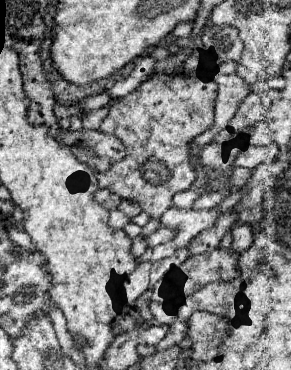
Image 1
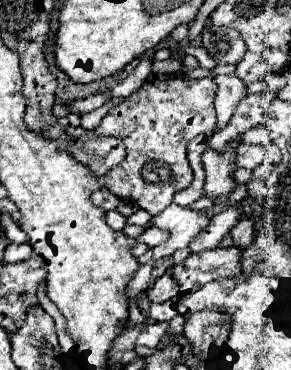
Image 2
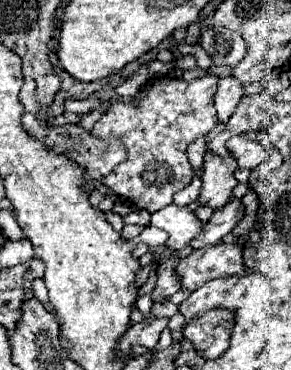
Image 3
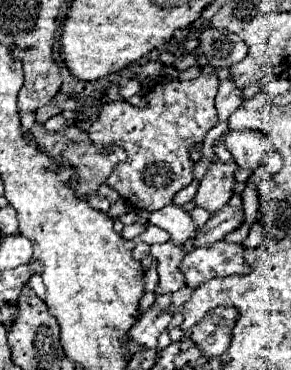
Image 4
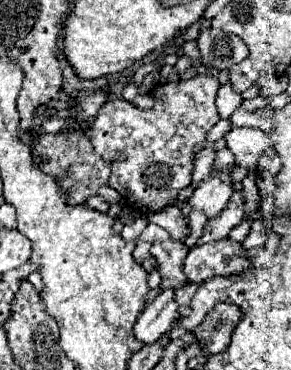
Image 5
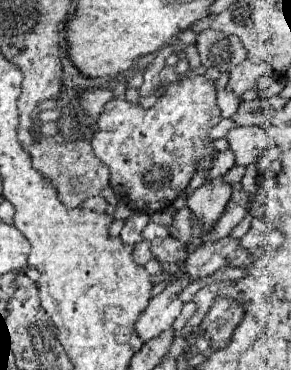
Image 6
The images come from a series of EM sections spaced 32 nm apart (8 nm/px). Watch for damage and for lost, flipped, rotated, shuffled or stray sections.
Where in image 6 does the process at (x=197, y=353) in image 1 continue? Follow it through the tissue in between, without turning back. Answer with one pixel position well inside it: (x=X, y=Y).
(x=218, y=324)

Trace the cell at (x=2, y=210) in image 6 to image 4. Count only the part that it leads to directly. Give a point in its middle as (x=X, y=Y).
(x=5, y=218)

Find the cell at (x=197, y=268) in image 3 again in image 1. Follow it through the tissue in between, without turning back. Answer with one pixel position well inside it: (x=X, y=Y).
(x=218, y=266)

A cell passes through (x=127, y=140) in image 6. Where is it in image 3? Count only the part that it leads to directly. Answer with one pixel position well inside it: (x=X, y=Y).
(x=169, y=112)

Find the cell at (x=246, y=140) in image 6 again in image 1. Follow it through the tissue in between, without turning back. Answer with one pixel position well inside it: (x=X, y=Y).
(x=250, y=157)

